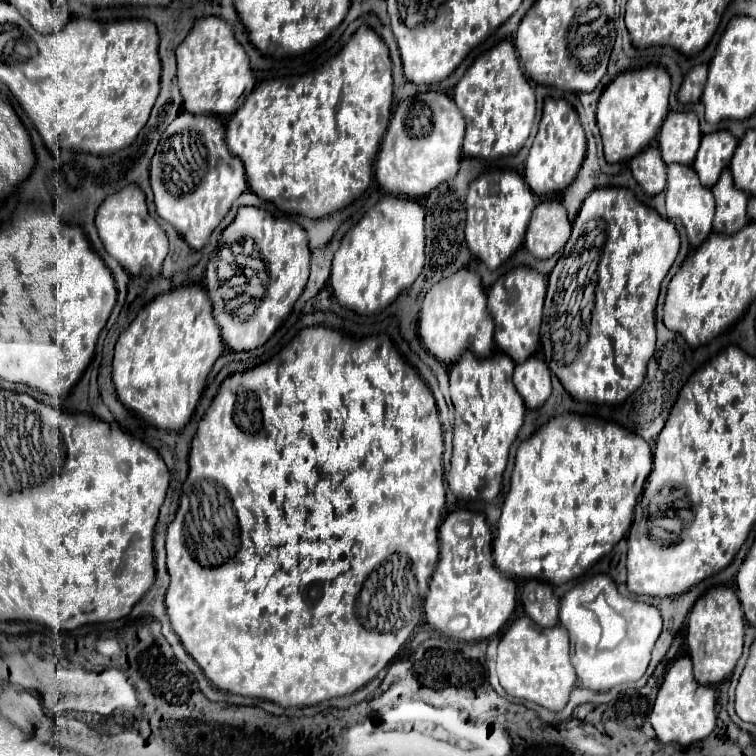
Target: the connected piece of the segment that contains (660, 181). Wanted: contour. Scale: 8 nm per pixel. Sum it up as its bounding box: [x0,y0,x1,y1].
[631,146,667,196]

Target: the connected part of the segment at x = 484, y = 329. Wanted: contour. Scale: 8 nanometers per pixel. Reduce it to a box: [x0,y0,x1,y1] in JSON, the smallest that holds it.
[419,268,493,364]

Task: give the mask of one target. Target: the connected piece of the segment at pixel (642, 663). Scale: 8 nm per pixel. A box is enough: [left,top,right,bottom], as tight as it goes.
[559,574,663,692]

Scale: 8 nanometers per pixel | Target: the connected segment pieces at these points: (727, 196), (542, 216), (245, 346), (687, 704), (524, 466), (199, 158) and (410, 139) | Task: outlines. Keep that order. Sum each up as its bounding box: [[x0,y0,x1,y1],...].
[[711,168,749,234],[525,200,571,258],[205,206,311,352],[649,656,717,746],[493,412,653,586],[151,110,247,250],[375,90,465,196]]

